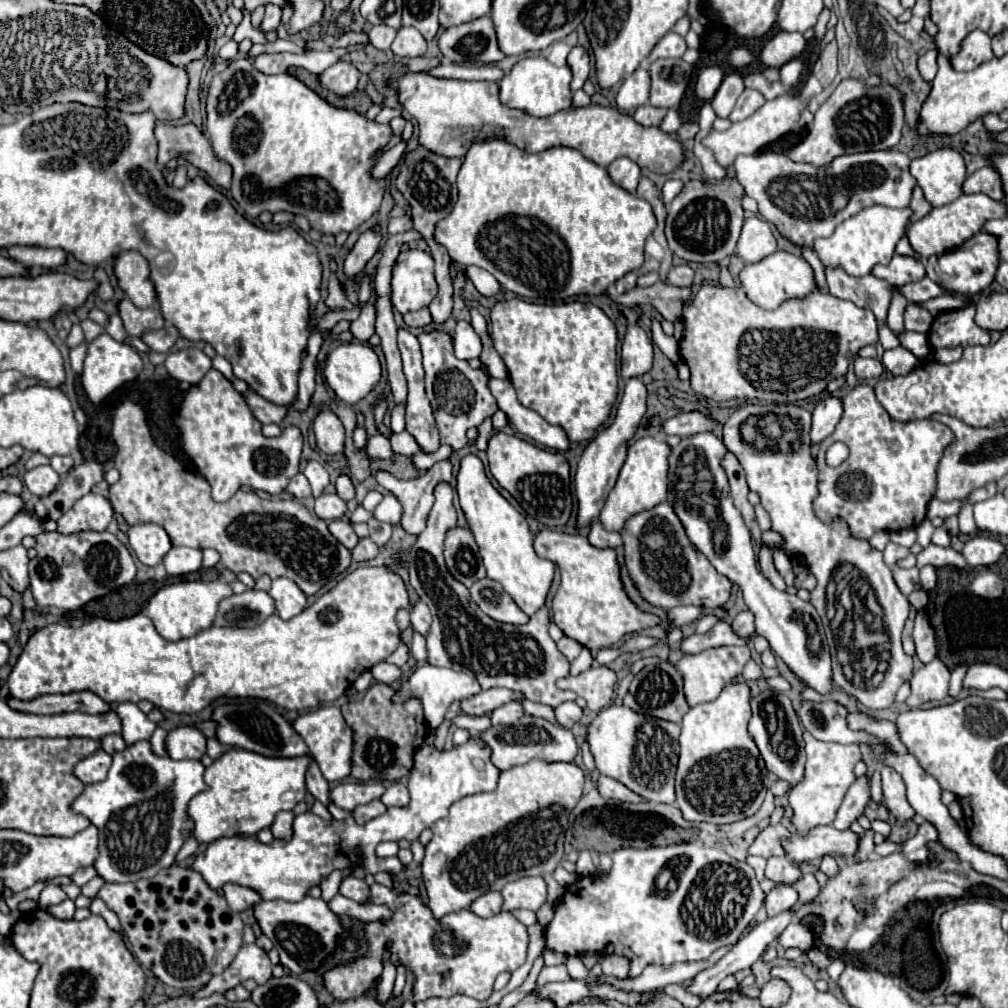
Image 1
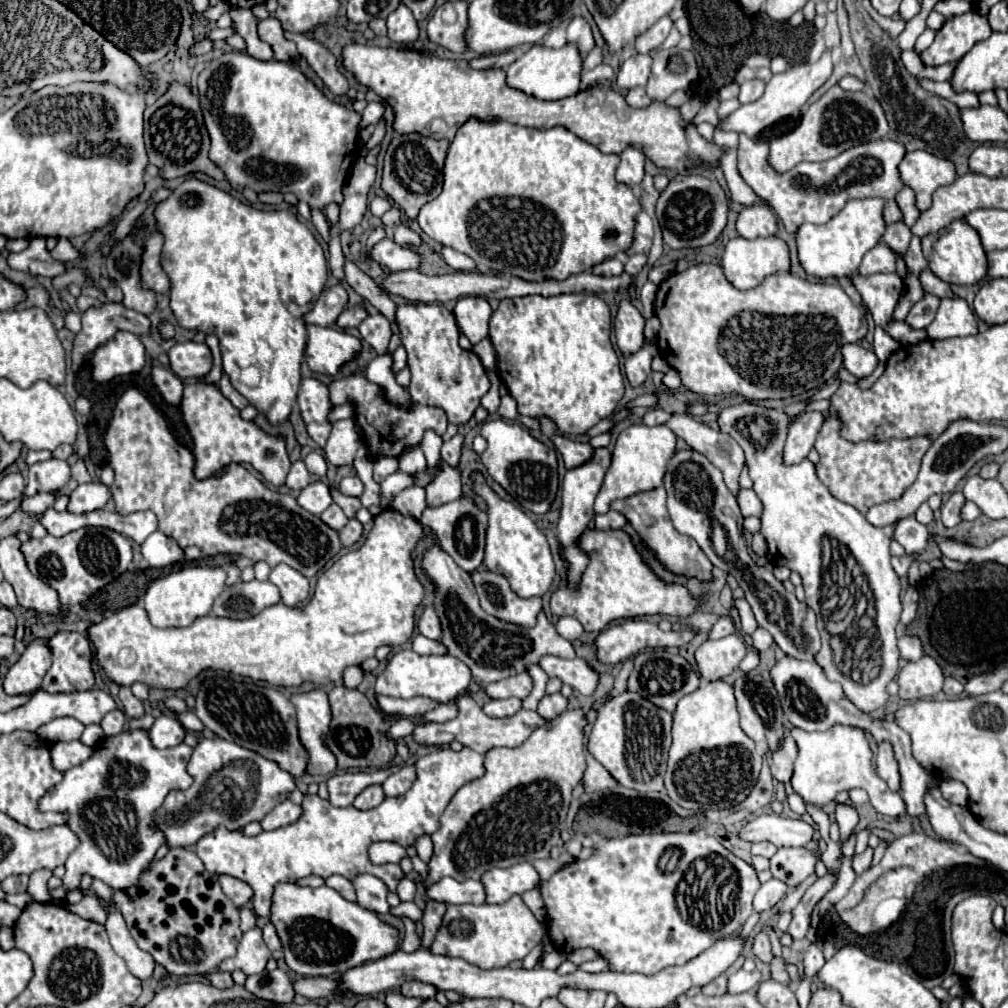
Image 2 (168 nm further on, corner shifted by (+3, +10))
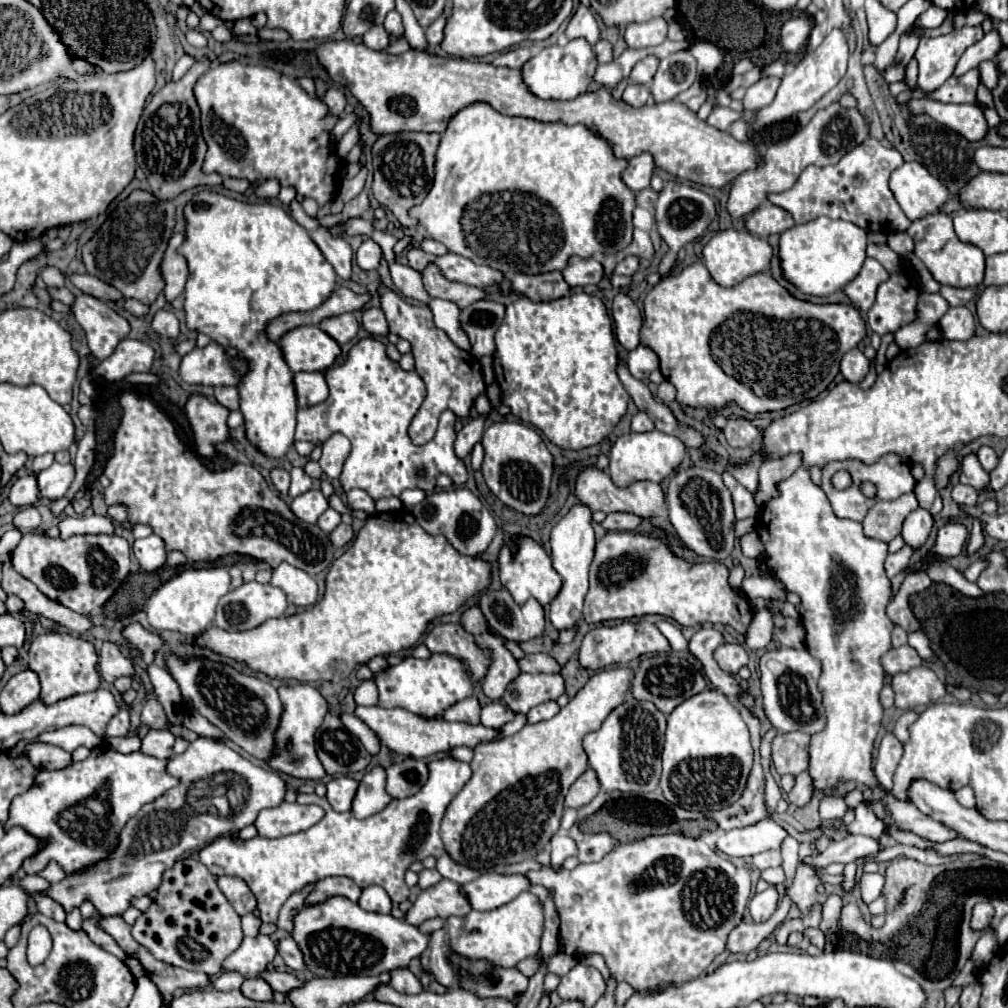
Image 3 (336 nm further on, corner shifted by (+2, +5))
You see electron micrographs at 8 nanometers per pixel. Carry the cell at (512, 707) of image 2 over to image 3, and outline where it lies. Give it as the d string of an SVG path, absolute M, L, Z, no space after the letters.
M492 701L482 707L480 719L482 719L482 725L500 729L502 725L506 725L508 721L514 719L514 711L510 707L506 707L502 701Z

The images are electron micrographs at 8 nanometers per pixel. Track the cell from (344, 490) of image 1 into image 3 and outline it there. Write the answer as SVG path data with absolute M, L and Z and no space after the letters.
M350 489L348 491L348 507L350 509L362 509L370 515L374 515L374 499L364 489Z

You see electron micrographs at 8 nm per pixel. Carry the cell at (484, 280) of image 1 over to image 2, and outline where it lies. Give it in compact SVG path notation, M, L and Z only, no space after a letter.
M443 246L441 256L443 256L443 260L445 260L451 268L455 268L455 270L475 270L475 262L473 262L469 256L465 256L465 254L449 248L449 246Z

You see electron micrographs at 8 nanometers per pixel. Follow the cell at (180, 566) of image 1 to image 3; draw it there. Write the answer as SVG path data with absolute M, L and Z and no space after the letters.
M150 535L144 539L136 539L134 545L134 555L144 571L156 571L162 565L166 565L166 545L158 535Z

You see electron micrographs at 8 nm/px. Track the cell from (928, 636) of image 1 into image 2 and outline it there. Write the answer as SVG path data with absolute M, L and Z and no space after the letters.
M917 636L899 638L897 648L899 648L899 658L907 660L907 662L915 662L923 656L923 648L921 648L921 642L917 640Z

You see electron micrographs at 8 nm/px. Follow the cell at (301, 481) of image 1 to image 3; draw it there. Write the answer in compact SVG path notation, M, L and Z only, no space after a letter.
M294 467L292 469L292 485L290 485L288 495L290 497L298 497L298 495L306 493L310 487L312 487L312 479L304 473L302 467Z

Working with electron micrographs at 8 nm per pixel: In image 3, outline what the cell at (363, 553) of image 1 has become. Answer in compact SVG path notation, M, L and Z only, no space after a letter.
M340 523L340 525L330 533L330 539L332 539L334 547L346 547L346 545L352 541L352 537L354 537L354 531L352 531L352 527L346 525L346 523Z

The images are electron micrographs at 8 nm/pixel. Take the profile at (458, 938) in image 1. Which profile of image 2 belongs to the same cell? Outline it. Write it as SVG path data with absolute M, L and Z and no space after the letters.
M511 896L503 904L461 904L447 906L443 924L431 952L457 956L479 968L503 968L513 960L523 960L541 942L541 922L531 914L521 896Z

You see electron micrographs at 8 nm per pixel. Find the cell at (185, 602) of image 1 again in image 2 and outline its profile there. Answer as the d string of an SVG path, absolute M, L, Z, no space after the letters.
M185 566L163 578L157 578L143 598L143 608L149 620L159 628L169 626L189 626L193 620L207 616L211 612L213 600L225 590L225 570L219 566Z

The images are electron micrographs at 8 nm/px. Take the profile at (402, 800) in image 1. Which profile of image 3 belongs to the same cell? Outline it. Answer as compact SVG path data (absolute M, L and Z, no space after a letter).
M404 757L402 761L394 763L386 773L388 773L386 791L394 799L404 799L418 793L428 779L426 761L414 757Z

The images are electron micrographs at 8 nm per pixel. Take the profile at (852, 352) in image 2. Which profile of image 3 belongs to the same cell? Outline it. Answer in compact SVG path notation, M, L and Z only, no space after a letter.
M856 347L852 351L848 351L844 357L842 357L842 363L840 363L840 373L844 375L846 381L850 383L858 383L866 377L866 373L870 371L870 359L866 359L866 355Z

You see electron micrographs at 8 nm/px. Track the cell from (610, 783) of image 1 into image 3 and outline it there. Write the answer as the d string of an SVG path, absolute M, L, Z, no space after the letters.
M588 769L584 771L576 781L574 785L570 787L568 795L566 795L566 801L564 801L564 807L582 807L586 803L590 803L600 791L600 785L598 785L598 777L594 773L594 769Z

